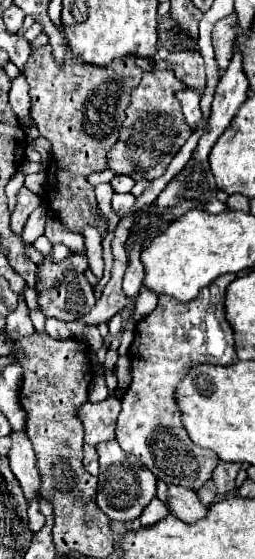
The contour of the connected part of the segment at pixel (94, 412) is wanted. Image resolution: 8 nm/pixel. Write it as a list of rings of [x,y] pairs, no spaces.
[[[109,396],[97,404],[87,402],[79,408],[79,418],[83,420],[83,426],[85,426],[83,464],[85,464],[85,470],[93,476],[99,474],[99,456],[95,446],[99,442],[107,442],[115,438],[119,410],[121,410],[121,400],[114,396]]]

